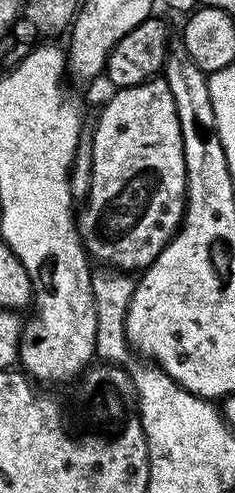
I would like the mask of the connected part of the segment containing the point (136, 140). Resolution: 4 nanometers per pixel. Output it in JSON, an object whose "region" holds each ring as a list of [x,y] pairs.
{"region":[[[163,77],[151,78],[149,82],[143,82],[137,86],[121,86],[115,91],[116,95],[105,104],[100,110],[100,115],[96,118],[96,131],[92,134],[90,145],[92,148],[92,175],[88,177],[88,197],[83,199],[81,208],[78,210],[78,229],[85,250],[93,259],[96,258],[108,268],[115,268],[120,272],[143,271],[152,265],[153,260],[163,251],[164,246],[176,234],[180,228],[180,223],[184,220],[184,208],[186,199],[186,160],[182,152],[182,128],[178,124],[178,112],[174,108],[174,96],[170,92],[167,82]]]}

